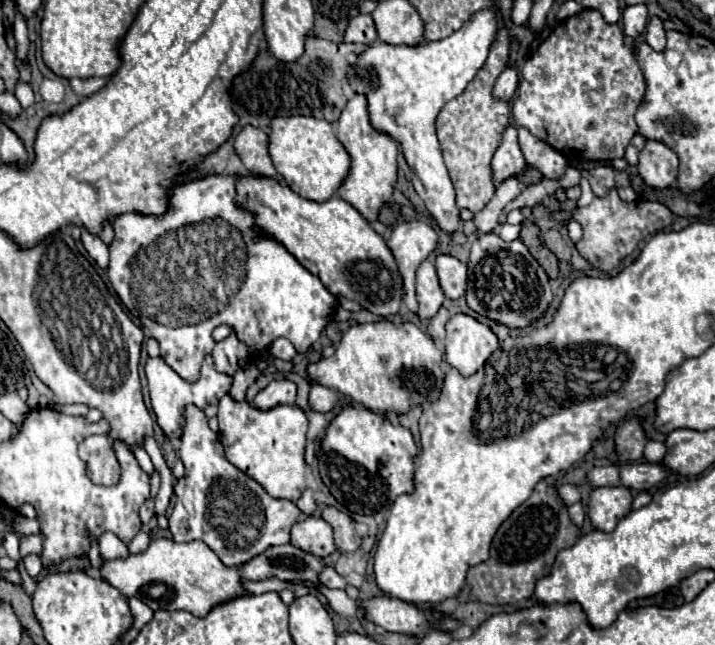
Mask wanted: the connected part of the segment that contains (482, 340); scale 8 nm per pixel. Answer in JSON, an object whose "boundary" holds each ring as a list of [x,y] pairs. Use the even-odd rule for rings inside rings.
{"boundary":[[[455,315],[447,323],[445,361],[469,377],[483,367],[489,355],[499,347],[489,327],[469,315]]]}

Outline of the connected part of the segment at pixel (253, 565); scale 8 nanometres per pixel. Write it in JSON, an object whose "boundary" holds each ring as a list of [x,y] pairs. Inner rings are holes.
{"boundary":[[[289,543],[269,547],[265,553],[245,563],[241,571],[247,579],[255,581],[279,577],[285,581],[311,581],[321,585],[319,575],[325,567],[327,565],[323,559],[317,559],[317,555],[309,555],[307,551],[301,551]]]}

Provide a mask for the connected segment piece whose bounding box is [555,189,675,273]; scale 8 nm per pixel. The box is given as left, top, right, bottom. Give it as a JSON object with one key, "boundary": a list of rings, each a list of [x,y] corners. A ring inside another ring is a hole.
{"boundary":[[[611,189],[609,195],[603,199],[595,197],[589,207],[575,209],[573,213],[559,211],[559,213],[555,213],[555,217],[563,223],[567,219],[577,219],[581,223],[583,239],[575,247],[593,267],[601,269],[603,273],[613,271],[625,257],[629,257],[633,253],[633,249],[637,249],[637,245],[641,241],[645,241],[647,237],[651,237],[663,229],[669,229],[675,221],[675,215],[663,203],[643,201],[643,199],[625,203],[623,199],[619,199],[615,189]]]}

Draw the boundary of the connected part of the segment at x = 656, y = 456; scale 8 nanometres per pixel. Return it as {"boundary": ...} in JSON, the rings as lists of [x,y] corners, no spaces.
{"boundary":[[[649,441],[649,443],[645,445],[643,457],[645,457],[649,463],[659,463],[659,461],[663,459],[663,455],[665,455],[665,445],[663,445],[663,443],[659,443],[659,441]]]}

